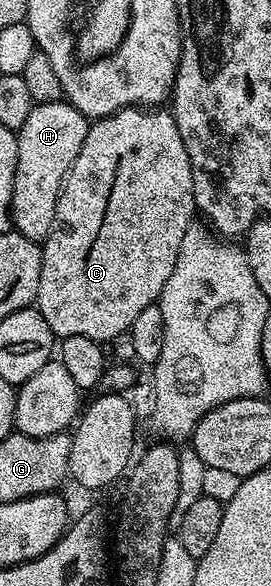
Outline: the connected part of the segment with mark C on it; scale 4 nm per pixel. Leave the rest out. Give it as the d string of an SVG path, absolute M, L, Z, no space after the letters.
M134 106L94 119L87 130L87 138L83 138L83 150L79 150L79 158L75 158L71 170L65 175L65 182L61 185L61 193L57 199L53 229L41 249L41 273L35 307L43 314L54 337L83 334L83 338L111 342L117 335L128 333L138 314L147 310L147 306L160 301L163 286L167 286L167 278L171 278L171 270L175 270L179 246L183 246L183 234L187 234L187 230L194 227L196 207L191 158L187 158L187 146L183 146L183 138L179 134L179 126L172 111L162 110L157 106Z

